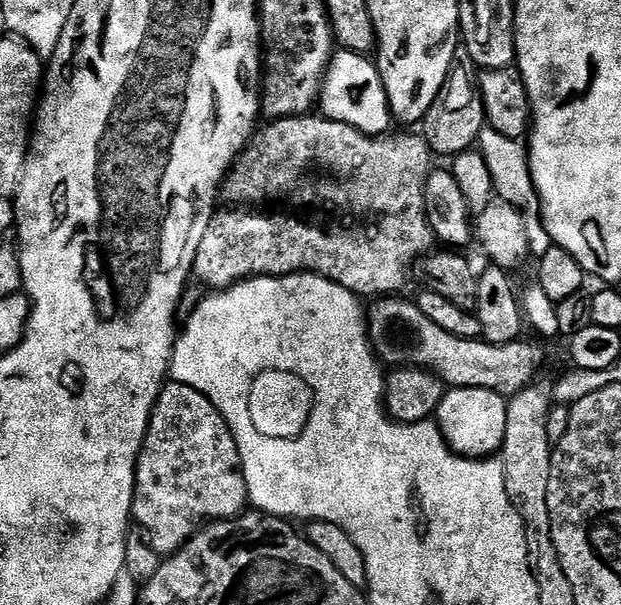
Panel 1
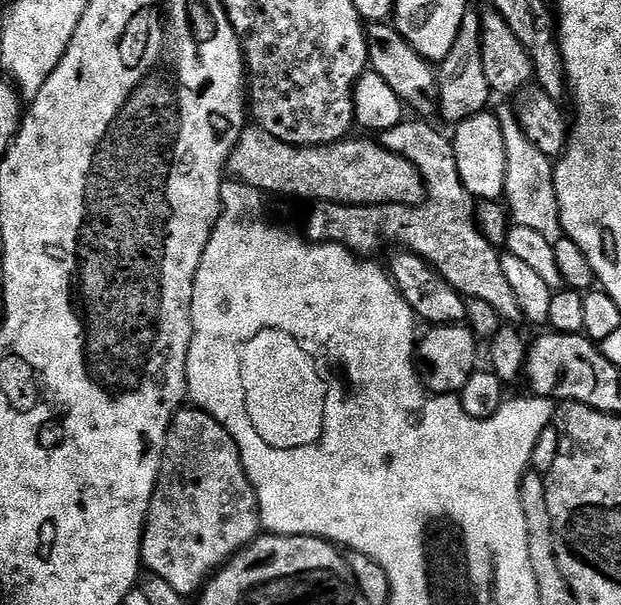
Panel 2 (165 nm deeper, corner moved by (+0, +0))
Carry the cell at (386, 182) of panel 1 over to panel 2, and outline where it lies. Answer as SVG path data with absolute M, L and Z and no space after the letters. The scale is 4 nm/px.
M405 118L401 120L398 126L394 126L390 130L379 133L378 142L386 150L390 150L394 154L398 154L402 158L406 158L413 164L413 166L422 174L426 185L426 199L422 204L415 204L413 208L410 206L402 206L401 204L381 204L379 208L366 208L363 206L357 206L355 204L321 204L317 203L316 208L308 216L308 233L306 233L307 239L314 244L343 244L345 248L350 252L356 253L357 256L361 258L371 257L373 254L371 252L376 252L379 250L383 244L397 244L395 247L397 249L403 250L405 252L411 252L414 256L420 256L421 259L425 260L428 264L431 264L433 268L436 269L436 273L439 274L443 280L450 285L452 289L459 292L461 296L467 298L468 300L484 300L484 302L490 304L492 308L497 310L497 314L500 318L509 325L516 326L523 321L523 314L521 312L520 306L517 304L517 300L514 296L514 292L510 287L508 280L504 277L504 272L501 266L501 255L497 250L497 247L489 242L484 235L480 232L480 228L476 225L476 218L474 215L474 200L473 197L469 196L466 186L462 182L462 178L458 174L458 158L454 154L454 146L452 145L451 139L446 135L443 136L434 125L428 124L427 119L424 118L412 118L416 120L411 120L411 118Z

